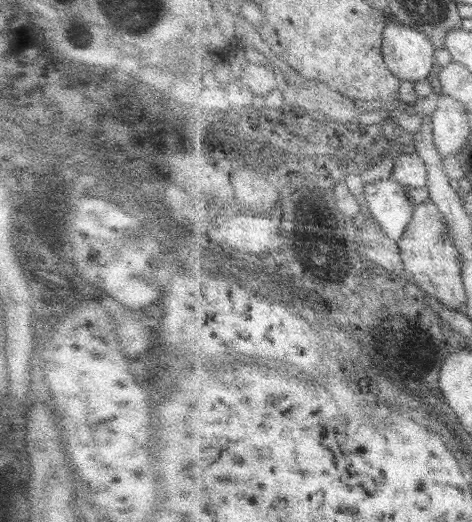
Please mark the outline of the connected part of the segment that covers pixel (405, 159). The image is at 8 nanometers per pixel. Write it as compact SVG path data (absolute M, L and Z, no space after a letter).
M403 153L397 157L395 164L392 178L406 188L426 189L429 184L429 170L418 153Z

